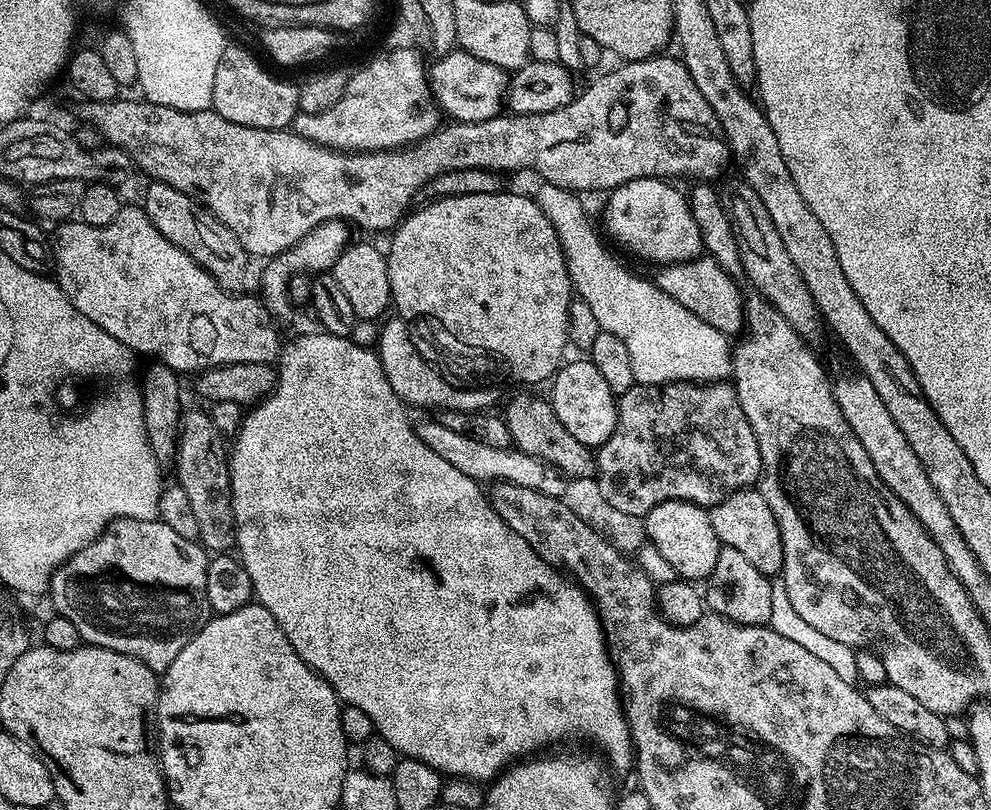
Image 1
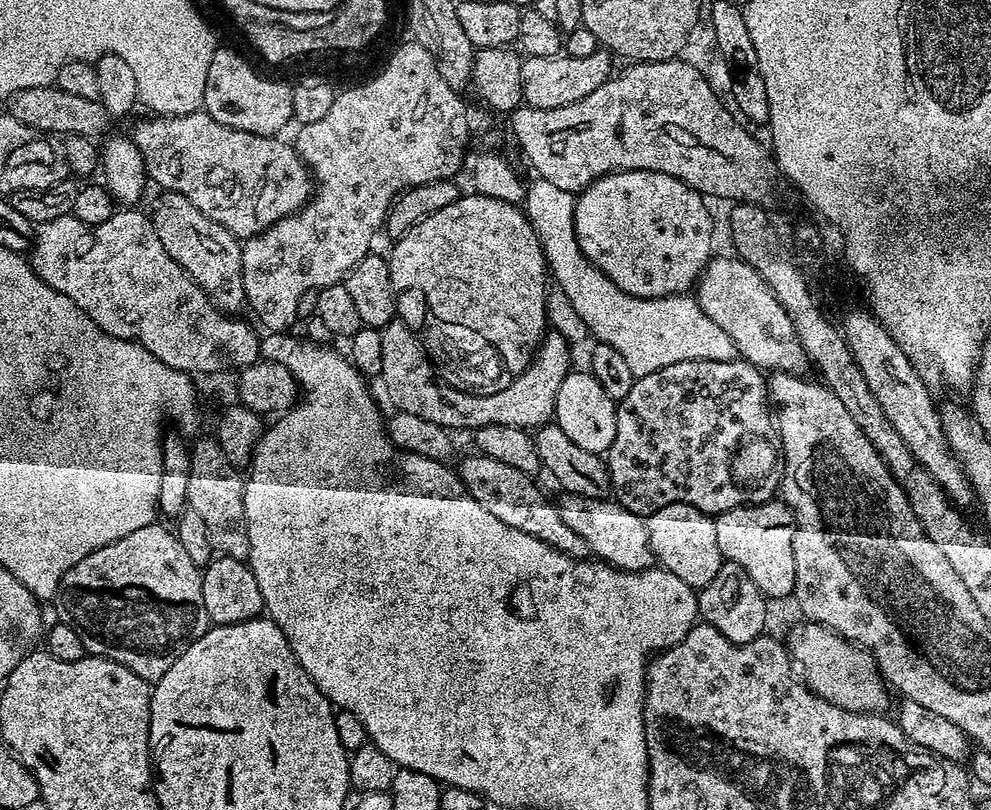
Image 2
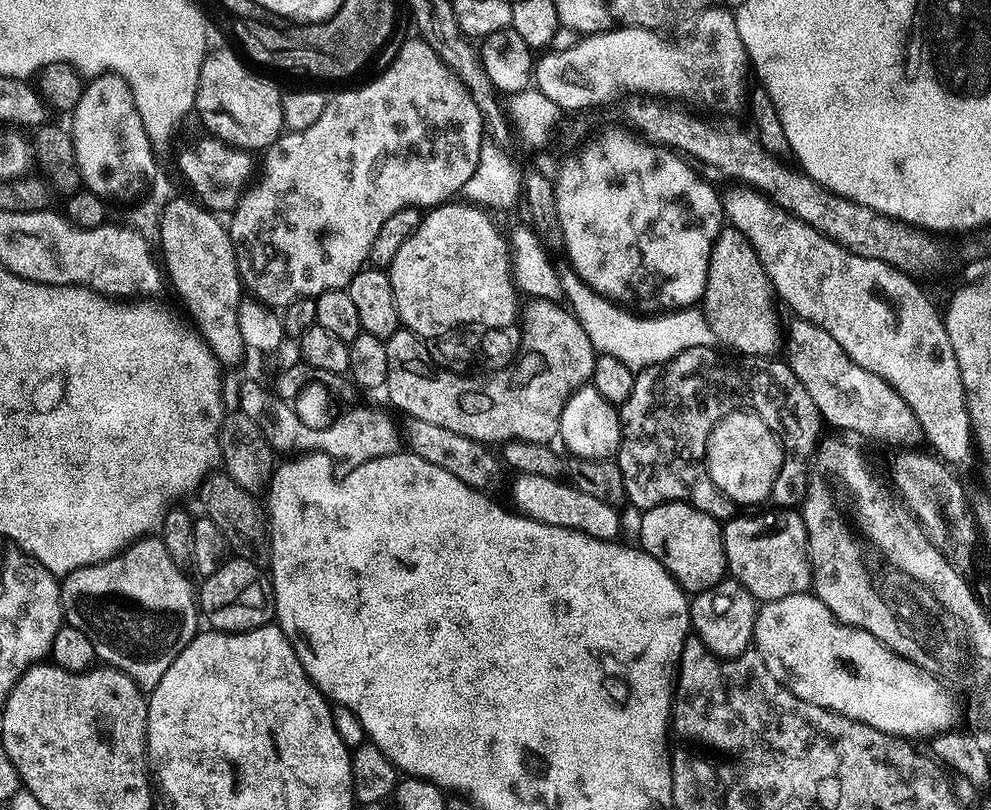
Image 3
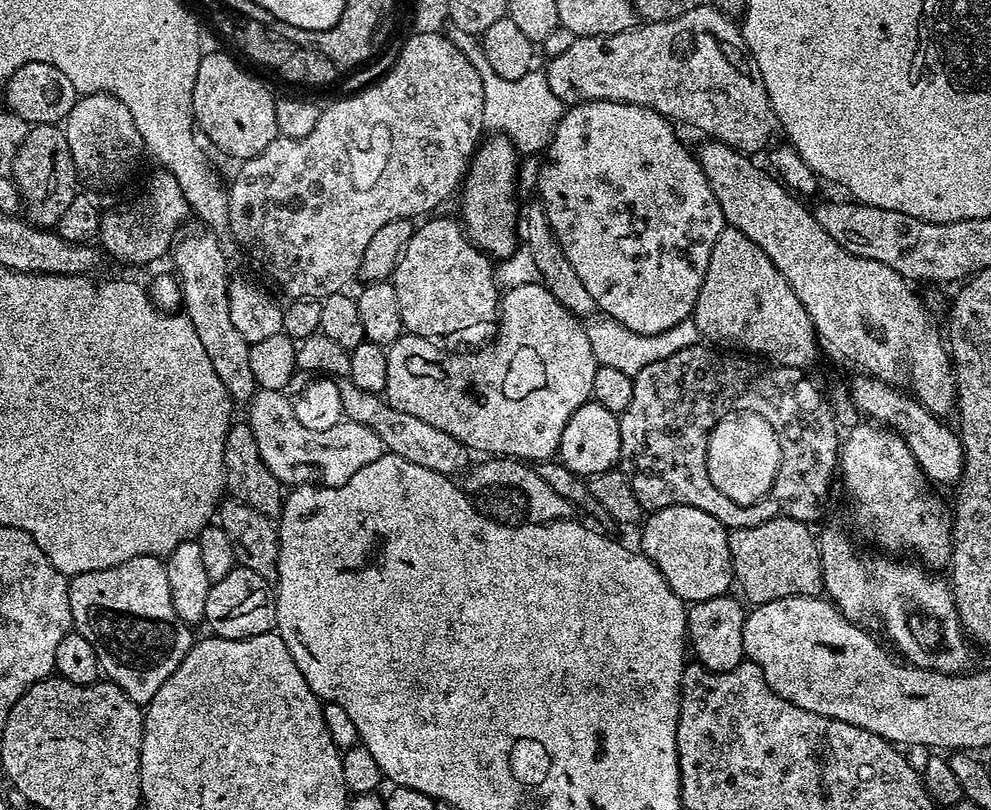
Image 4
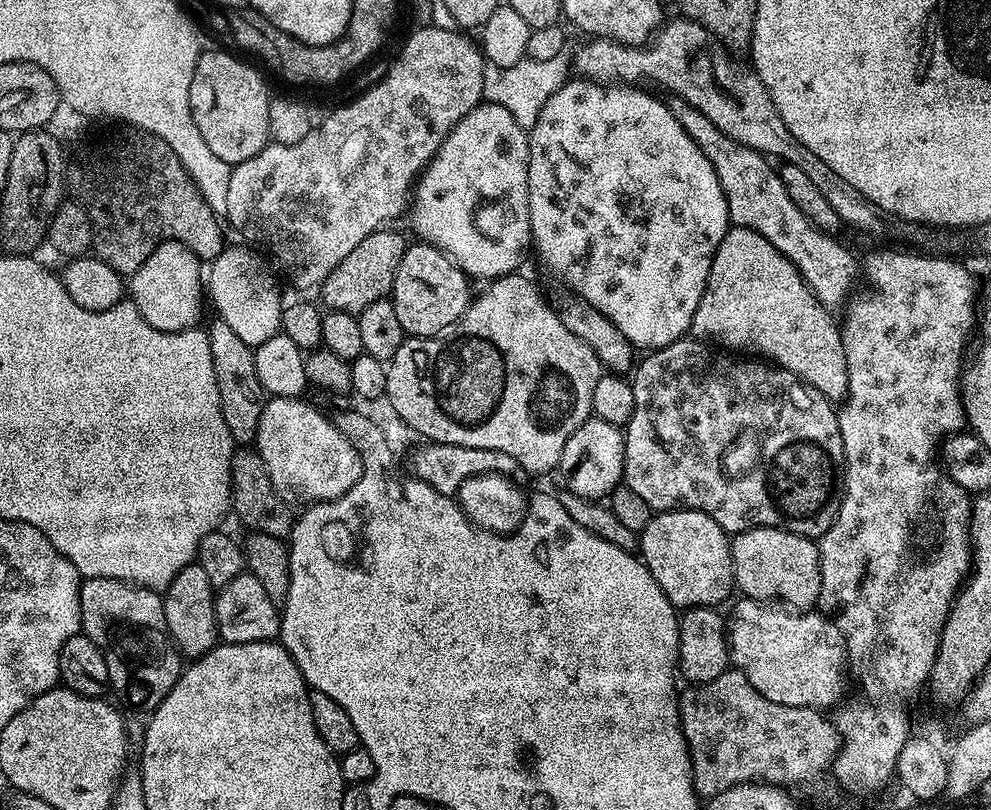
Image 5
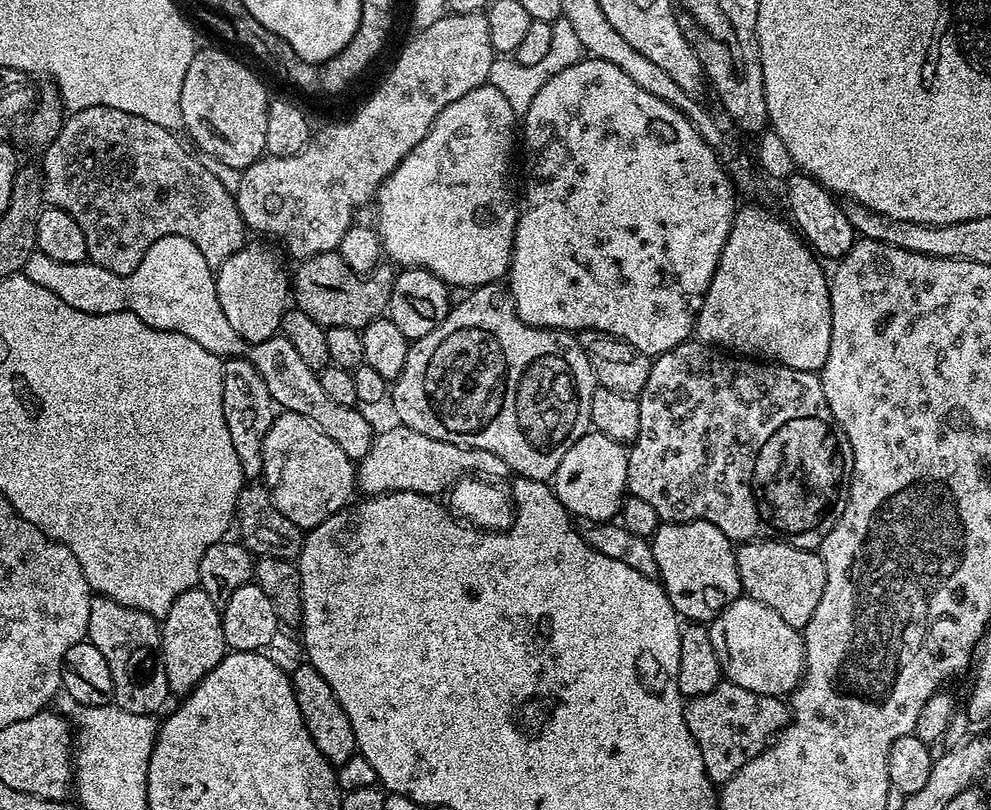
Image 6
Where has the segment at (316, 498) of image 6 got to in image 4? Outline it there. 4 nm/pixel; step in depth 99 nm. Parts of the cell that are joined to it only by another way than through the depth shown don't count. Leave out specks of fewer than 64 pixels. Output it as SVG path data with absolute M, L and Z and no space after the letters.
M260 388L247 401L246 408L246 422L254 430L262 460L266 462L270 474L274 474L274 478L278 478L284 486L299 485L305 479L304 471L316 468L321 485L337 488L350 482L362 466L374 462L386 452L378 434L358 422L340 418L326 430L312 427L292 409L291 399L283 391Z

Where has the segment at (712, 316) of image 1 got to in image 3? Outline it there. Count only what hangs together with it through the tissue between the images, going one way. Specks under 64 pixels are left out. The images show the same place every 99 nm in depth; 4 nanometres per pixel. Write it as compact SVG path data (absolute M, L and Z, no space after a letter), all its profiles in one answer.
M799 318L791 322L793 324L789 326L788 334L786 330L788 369L798 378L798 382L802 382L806 394L810 394L813 409L819 415L820 412L824 415L826 423L833 424L836 428L845 428L848 432L857 432L868 440L889 440L892 444L900 444L896 446L912 446L915 445L912 443L916 439L918 441L921 439L922 433L916 415L913 414L908 403L896 393L895 388L891 388L886 381L878 378L878 374L870 374L870 370L862 370L862 366L854 363L846 354L846 350L842 350L842 346L838 346L838 342L834 342L834 338L830 338L830 334L826 334L826 330L822 330L817 324Z

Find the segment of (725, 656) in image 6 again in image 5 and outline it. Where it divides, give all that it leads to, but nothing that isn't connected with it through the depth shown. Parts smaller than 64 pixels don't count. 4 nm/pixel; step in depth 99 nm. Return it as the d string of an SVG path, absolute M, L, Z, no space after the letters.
M755 598L741 601L727 621L731 667L746 674L758 694L770 698L770 702L817 710L839 705L845 699L846 649L844 638L832 621L816 610L793 610Z

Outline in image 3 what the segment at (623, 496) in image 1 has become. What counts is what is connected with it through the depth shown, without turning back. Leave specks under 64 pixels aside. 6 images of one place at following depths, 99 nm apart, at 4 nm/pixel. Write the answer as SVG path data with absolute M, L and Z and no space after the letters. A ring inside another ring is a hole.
M715 347L682 350L682 354L678 354L674 358L670 358L667 362L665 362L665 364L655 364L649 368L637 371L636 381L634 382L634 390L630 390L630 398L626 398L626 402L619 405L618 411L620 413L620 426L622 431L620 434L620 451L616 453L614 459L618 467L622 470L622 482L624 483L624 495L627 503L629 505L632 503L637 510L653 508L659 504L669 504L670 502L682 502L683 504L694 506L706 514L710 514L713 518L715 518L715 520L727 522L733 519L734 505L732 500L728 498L708 476L705 456L707 454L707 442L712 432L708 428L708 412L724 412L726 415L730 415L731 412L735 412L737 410L751 410L762 419L766 416L771 416L771 423L769 427L776 424L776 427L772 430L779 437L784 450L784 464L781 466L780 472L777 474L777 480L773 484L772 494L770 497L771 503L776 503L773 505L775 505L777 509L792 510L795 509L801 501L803 501L805 494L808 493L808 478L810 475L810 460L808 455L813 451L814 445L818 440L818 435L816 436L816 424L812 421L814 412L810 394L806 394L806 390L802 386L802 382L798 382L798 378L791 372L790 369L788 369L787 363L785 363L783 359L776 360L777 358L769 358L767 356L740 356L737 358L735 355L725 354L723 351L720 351L721 353L716 351L717 349ZM723 354L728 356L723 356ZM792 412L796 412L796 421L792 421Z

